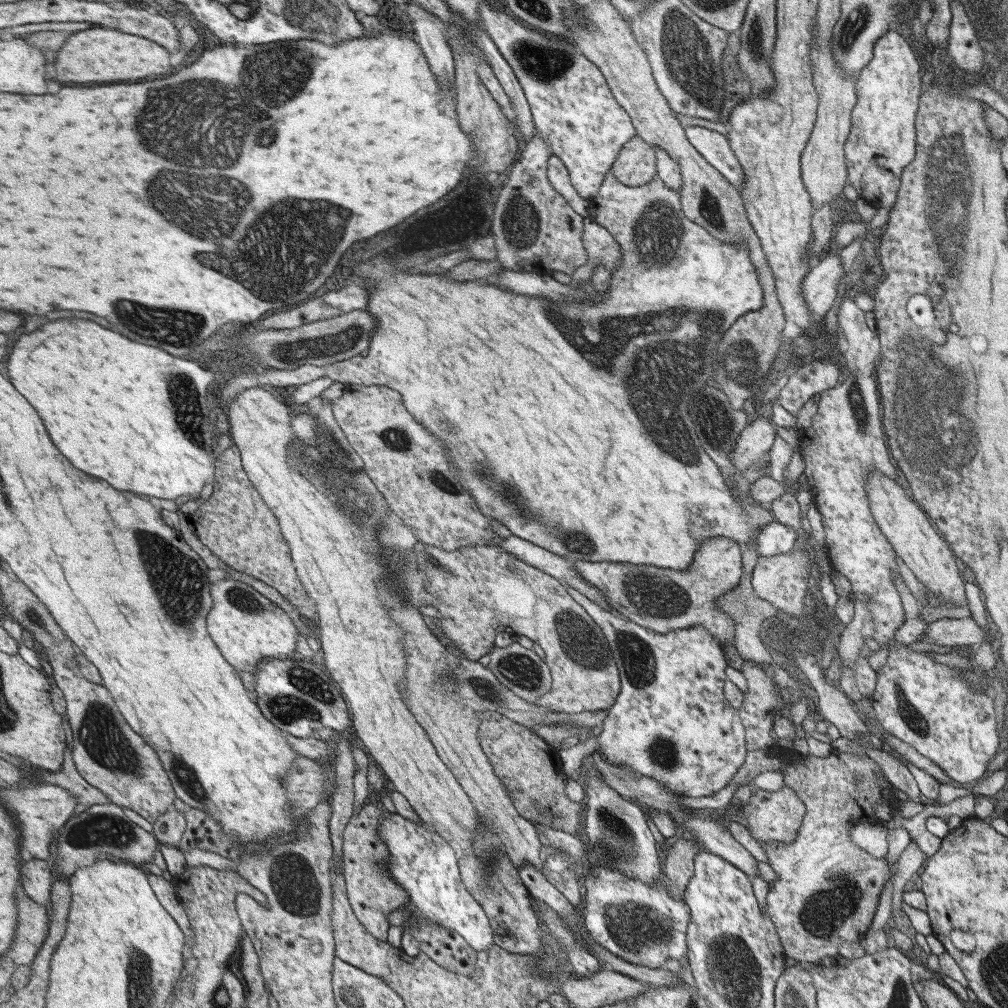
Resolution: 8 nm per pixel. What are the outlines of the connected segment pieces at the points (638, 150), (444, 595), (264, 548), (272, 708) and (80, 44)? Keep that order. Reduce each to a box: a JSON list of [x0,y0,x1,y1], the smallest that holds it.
[[611,137,656,186],[410,541,620,716],[188,444,318,625],[254,657,353,738],[57,28,171,82]]

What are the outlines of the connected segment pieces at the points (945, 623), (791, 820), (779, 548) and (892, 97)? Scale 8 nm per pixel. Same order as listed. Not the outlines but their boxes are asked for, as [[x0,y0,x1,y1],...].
[[917,618,993,647],[741,785,805,844],[755,520,797,557],[844,30,921,208]]

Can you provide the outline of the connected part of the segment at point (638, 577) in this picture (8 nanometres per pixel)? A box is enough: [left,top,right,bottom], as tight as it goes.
[571,536,744,642]

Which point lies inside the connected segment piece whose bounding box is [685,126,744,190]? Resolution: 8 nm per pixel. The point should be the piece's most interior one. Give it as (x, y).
(713, 147)

